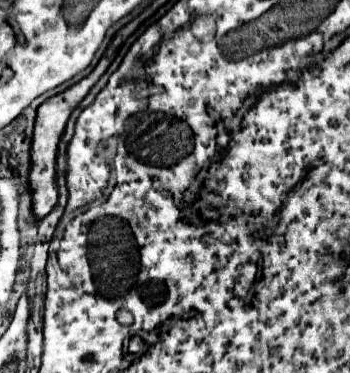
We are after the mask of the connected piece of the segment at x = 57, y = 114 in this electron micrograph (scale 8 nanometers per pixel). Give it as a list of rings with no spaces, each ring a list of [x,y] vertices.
[[[84,78],[82,88],[66,88],[64,92],[48,98],[40,108],[36,116],[36,126],[34,126],[34,138],[32,138],[32,170],[30,170],[30,188],[34,196],[34,214],[36,218],[44,218],[56,204],[58,200],[58,184],[56,184],[56,152],[60,138],[64,134],[66,122],[72,114],[72,110],[84,100],[84,96],[90,92],[92,80]]]

